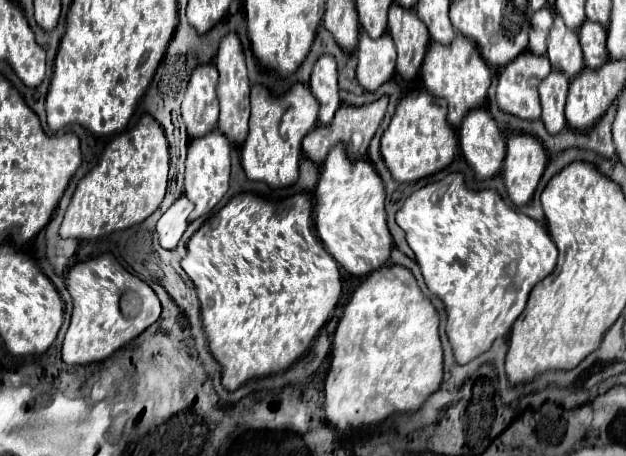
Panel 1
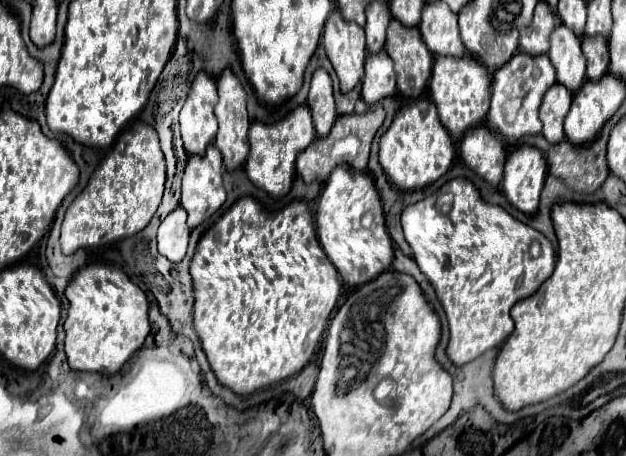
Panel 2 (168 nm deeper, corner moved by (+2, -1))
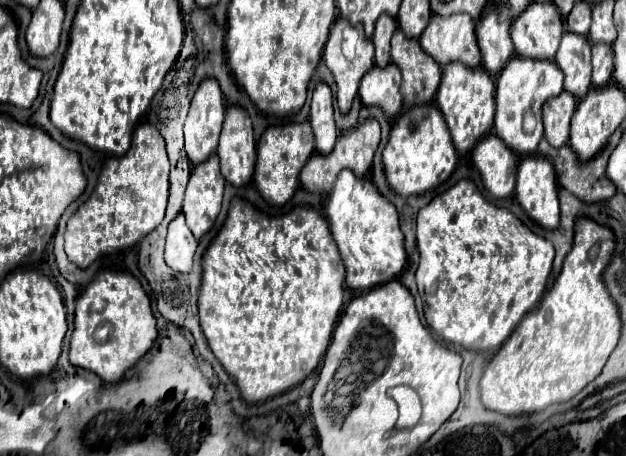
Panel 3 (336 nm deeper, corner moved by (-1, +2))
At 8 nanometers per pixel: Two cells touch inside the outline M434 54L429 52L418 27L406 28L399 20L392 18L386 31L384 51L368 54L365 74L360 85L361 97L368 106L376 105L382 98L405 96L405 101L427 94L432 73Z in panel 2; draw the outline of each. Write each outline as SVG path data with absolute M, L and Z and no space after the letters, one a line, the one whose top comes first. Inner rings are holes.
M392 18L386 31L386 43L384 52L387 52L389 59L393 60L396 70L396 85L398 96L405 96L405 101L416 99L427 94L428 83L432 73L434 54L429 52L418 27L406 28L399 20Z
M387 52L368 54L365 61L365 74L360 85L361 97L368 106L376 105L382 98L397 97L397 74L393 60Z

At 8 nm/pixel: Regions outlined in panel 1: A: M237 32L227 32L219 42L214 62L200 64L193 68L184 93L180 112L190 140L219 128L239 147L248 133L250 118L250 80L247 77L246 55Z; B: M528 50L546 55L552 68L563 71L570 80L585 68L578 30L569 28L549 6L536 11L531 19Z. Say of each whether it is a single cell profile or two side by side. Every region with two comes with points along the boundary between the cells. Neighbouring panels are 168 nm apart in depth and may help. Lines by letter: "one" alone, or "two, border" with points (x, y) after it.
A: two, border (214, 62), (213, 64), (218, 75), (218, 127)
B: two, border (555, 14), (549, 29), (546, 54)

